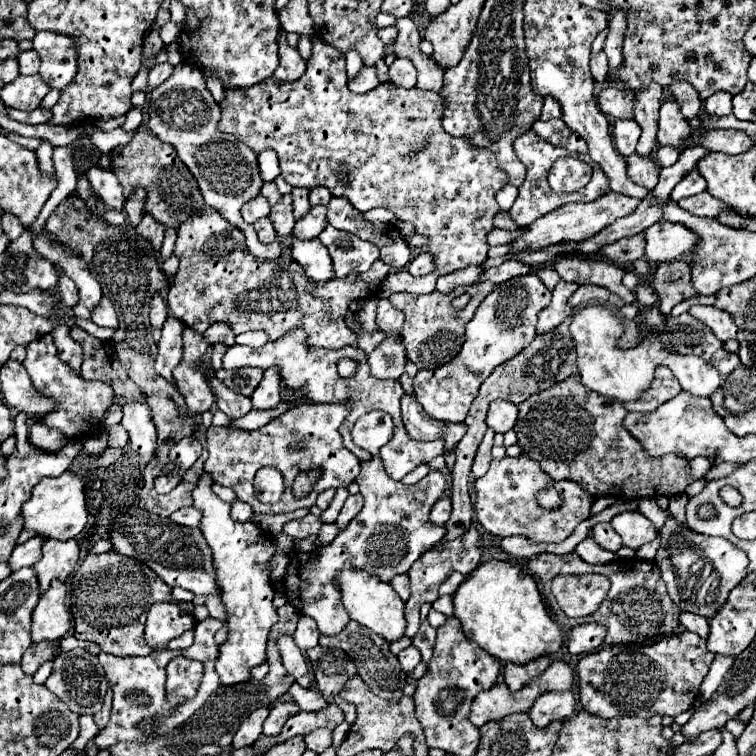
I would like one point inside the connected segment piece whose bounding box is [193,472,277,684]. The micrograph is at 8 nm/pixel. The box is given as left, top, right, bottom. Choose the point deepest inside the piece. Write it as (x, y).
(240, 561)

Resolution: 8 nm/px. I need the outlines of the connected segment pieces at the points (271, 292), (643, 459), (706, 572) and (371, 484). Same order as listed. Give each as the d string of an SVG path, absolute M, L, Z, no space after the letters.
M205 206L203 216L195 214L179 226L175 256L179 258L179 272L169 288L167 304L171 314L183 320L191 330L203 334L211 324L223 322L235 334L265 330L269 340L277 340L293 326L301 326L313 346L329 350L347 344L357 346L357 336L345 324L349 304L379 292L391 270L389 264L375 260L365 274L313 282L301 264L291 258L281 256L263 262L253 258L245 246L243 232L227 224L227 220L209 206Z
M577 374L529 396L517 406L519 420L515 420L513 430L521 454L535 460L551 478L581 484L591 496L599 496L601 492L601 496L625 496L623 500L673 498L683 494L689 484L703 478L713 466L707 458L687 460L675 454L663 458L649 456L625 430L623 418L627 410L623 404L583 388Z
M671 514L665 526L659 530L659 534L661 534L661 546L657 550L655 562L661 568L661 576L667 584L671 600L681 610L711 618L725 604L729 592L747 574L745 572L749 564L747 554L723 538L703 536L687 526L679 526Z
M375 456L361 464L355 482L365 498L363 510L331 544L317 546L313 552L295 552L283 578L283 594L287 602L295 606L301 616L311 616L317 622L319 632L327 636L339 634L349 622L349 614L341 604L339 586L333 582L339 572L363 570L371 576L379 576L383 582L391 582L397 574L405 574L421 554L431 550L445 536L445 528L435 526L429 520L433 502L437 502L445 490L445 476L439 470L429 472L417 484L405 486L391 480L379 456Z

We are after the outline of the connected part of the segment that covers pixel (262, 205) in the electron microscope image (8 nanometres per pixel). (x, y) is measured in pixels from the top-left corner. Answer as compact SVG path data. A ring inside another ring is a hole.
M257 196L257 198L249 200L249 202L243 206L241 214L243 214L243 218L245 218L247 224L255 224L259 218L269 216L269 208L271 208L269 202L267 202L263 196Z

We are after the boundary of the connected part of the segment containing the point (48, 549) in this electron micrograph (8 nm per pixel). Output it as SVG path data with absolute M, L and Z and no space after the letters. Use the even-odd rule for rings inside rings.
M45 540L43 558L33 564L39 582L39 594L47 592L51 580L67 580L79 560L79 544L77 540Z

